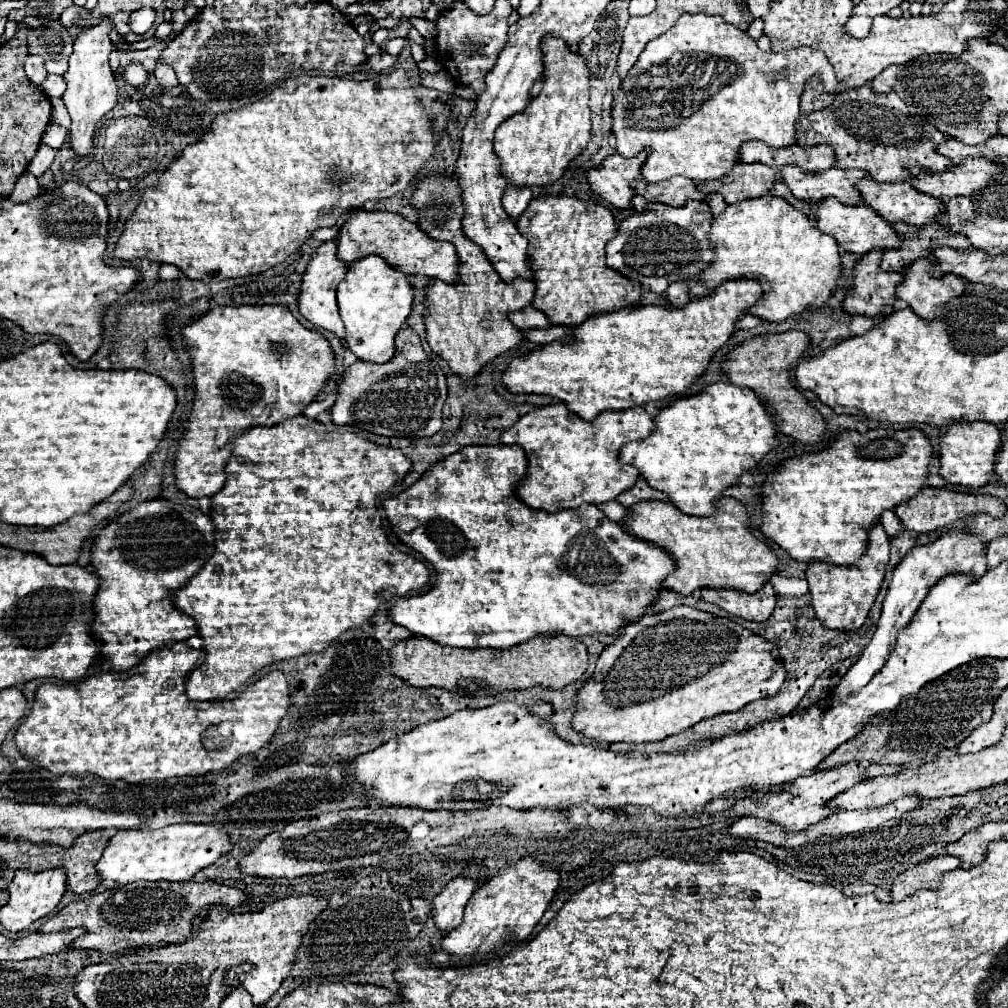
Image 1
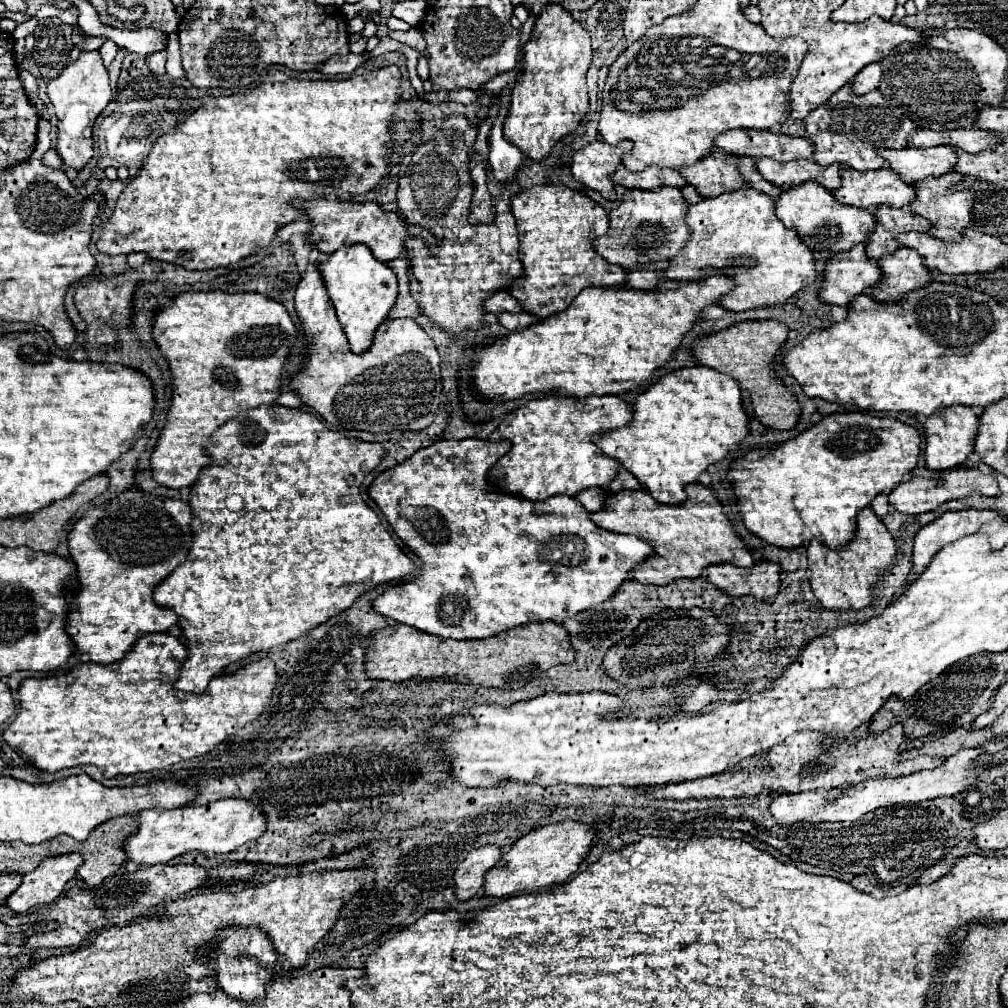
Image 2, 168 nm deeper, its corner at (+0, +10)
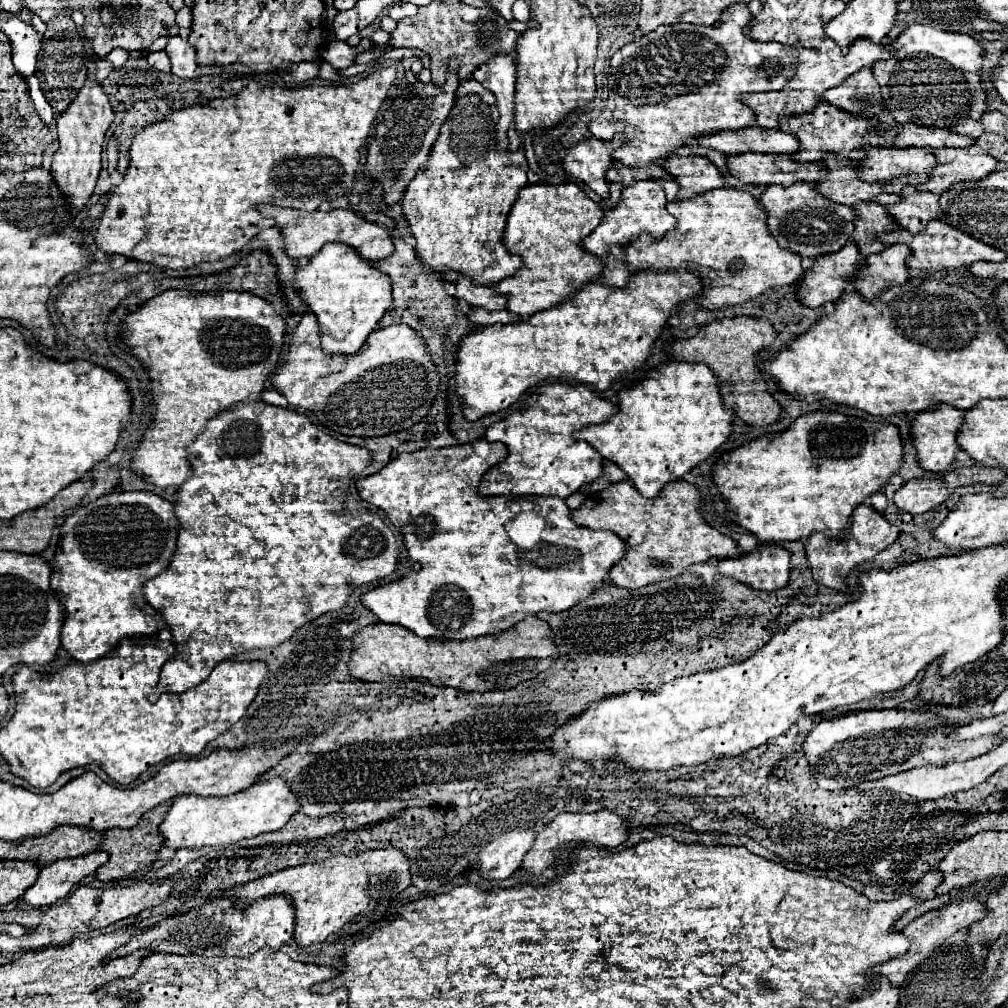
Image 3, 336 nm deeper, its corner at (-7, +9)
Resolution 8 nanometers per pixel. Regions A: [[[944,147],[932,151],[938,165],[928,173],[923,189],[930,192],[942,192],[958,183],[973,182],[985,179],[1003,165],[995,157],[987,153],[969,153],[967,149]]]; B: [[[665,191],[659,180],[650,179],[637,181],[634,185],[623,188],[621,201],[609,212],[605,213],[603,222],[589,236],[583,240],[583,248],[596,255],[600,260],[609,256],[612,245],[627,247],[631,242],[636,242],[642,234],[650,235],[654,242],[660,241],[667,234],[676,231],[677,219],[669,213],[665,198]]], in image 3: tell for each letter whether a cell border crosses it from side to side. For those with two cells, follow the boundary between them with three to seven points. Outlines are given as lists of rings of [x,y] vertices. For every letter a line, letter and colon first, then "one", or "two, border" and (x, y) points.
A: one
B: one

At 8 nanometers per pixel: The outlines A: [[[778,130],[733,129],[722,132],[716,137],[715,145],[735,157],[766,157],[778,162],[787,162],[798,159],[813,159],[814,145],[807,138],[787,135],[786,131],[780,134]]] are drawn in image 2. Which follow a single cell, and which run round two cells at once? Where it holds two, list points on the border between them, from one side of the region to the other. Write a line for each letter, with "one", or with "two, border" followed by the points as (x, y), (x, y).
A: one

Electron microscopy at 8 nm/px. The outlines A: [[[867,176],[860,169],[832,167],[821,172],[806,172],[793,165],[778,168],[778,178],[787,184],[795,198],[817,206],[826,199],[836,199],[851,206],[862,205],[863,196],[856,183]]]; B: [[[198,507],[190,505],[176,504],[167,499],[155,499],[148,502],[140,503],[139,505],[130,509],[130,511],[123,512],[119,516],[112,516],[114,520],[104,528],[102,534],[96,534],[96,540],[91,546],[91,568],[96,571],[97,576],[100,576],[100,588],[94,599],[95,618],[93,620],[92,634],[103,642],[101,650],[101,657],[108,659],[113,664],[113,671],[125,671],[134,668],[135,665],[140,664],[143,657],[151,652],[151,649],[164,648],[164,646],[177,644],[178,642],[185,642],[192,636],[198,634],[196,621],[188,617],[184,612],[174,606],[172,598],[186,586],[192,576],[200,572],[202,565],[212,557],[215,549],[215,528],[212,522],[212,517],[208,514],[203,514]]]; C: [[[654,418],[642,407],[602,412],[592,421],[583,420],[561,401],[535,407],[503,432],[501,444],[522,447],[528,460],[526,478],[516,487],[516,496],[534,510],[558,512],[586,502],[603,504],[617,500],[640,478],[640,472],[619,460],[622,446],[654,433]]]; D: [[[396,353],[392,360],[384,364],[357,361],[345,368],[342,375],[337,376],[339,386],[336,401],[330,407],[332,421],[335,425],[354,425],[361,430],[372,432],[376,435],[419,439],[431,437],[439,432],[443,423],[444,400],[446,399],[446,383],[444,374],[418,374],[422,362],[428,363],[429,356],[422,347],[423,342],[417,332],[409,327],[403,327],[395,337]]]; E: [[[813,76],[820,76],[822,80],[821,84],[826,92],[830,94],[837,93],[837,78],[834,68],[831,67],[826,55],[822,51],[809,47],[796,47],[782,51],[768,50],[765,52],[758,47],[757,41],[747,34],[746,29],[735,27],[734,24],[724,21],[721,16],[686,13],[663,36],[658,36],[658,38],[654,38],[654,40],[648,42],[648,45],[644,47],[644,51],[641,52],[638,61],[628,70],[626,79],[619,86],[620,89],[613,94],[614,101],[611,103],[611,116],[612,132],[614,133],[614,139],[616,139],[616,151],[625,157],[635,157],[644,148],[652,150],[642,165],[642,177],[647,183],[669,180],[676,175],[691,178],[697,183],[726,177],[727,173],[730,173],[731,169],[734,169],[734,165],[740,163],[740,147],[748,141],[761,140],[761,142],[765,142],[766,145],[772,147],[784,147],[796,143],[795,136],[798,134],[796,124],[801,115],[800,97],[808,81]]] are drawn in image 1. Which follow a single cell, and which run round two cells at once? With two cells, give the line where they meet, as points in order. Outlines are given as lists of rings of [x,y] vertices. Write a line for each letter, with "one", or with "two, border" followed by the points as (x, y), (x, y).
A: one
B: one
C: one
D: one
E: one

